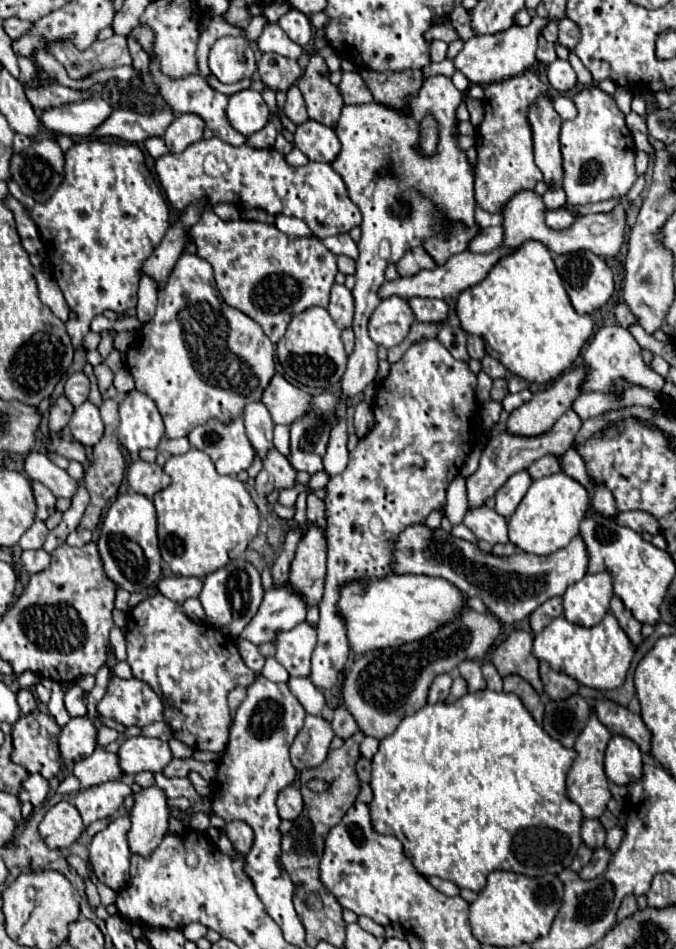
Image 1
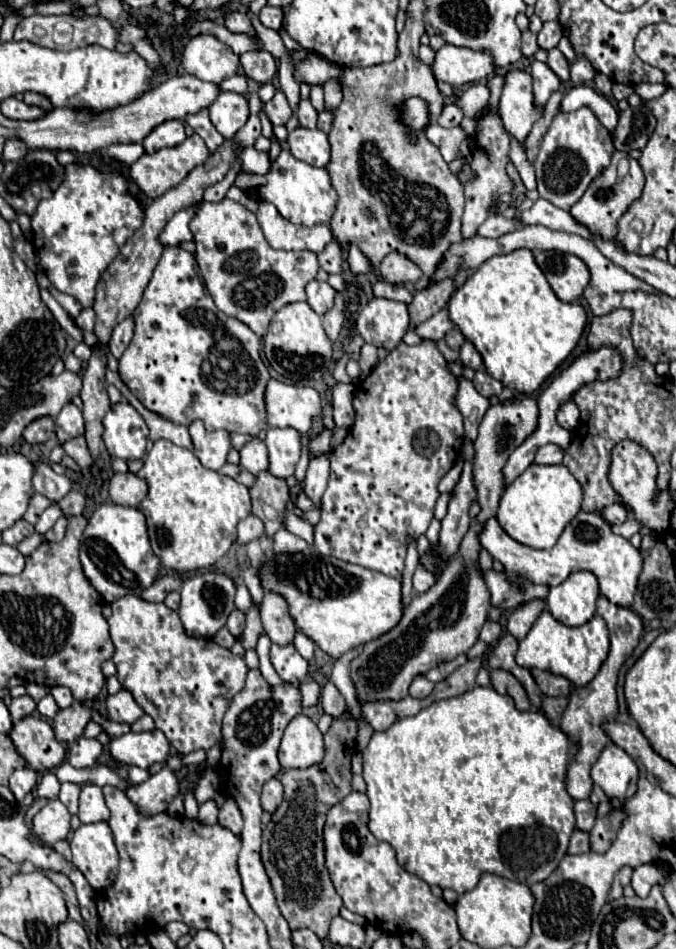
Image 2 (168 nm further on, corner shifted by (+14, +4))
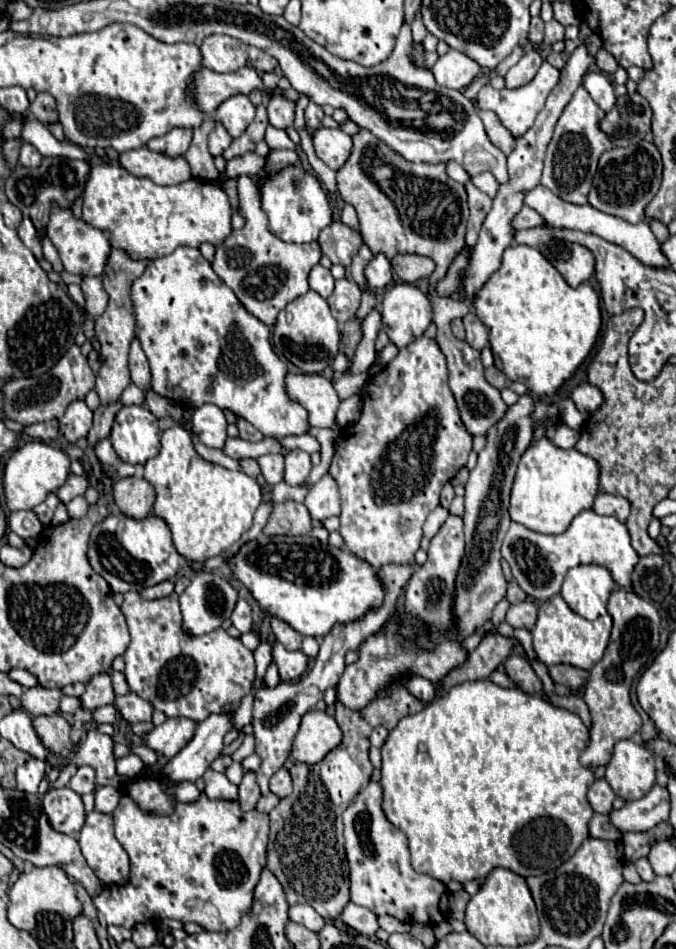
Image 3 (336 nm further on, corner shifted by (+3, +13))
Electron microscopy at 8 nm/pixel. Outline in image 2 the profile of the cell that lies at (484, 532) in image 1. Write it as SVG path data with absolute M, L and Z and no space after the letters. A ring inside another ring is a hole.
M579 512L563 530L563 534L559 536L557 544L549 550L535 550L529 546L519 544L517 540L513 540L495 518L491 518L483 532L481 532L481 546L503 564L505 574L511 582L511 586L521 588L525 582L531 584L545 584L545 586L557 586L561 584L571 572L577 570L589 570L597 576L599 580L599 588L601 594L607 596L609 602L617 604L617 606L625 606L629 608L633 604L633 596L637 590L637 578L639 572L643 568L643 556L637 548L631 546L629 540L617 536L611 532L611 526L595 512Z

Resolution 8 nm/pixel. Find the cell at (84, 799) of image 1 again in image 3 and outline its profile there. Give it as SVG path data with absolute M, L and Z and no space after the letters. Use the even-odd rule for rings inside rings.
M78 767L78 771L72 775L68 787L70 787L72 791L76 791L78 795L94 793L94 789L96 789L94 769L92 769L92 767Z

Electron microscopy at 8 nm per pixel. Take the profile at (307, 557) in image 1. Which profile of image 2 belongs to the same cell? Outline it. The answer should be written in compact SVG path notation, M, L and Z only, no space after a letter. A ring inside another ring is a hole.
M265 592L259 616L263 622L265 634L271 638L273 644L287 646L293 642L297 628L295 628L293 618L289 616L287 602L281 596L277 596L273 592Z

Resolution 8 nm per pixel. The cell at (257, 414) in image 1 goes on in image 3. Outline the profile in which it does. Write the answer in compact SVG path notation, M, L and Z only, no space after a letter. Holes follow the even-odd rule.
M266 453L266 455L260 455L256 461L258 461L262 475L266 477L268 485L276 485L282 481L282 477L284 477L284 455Z

